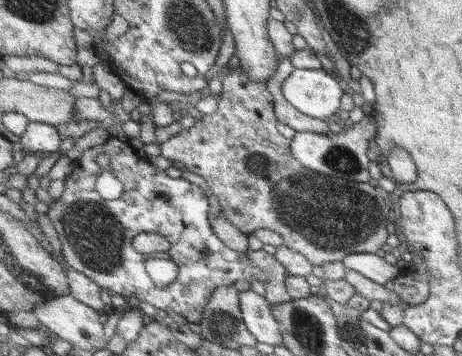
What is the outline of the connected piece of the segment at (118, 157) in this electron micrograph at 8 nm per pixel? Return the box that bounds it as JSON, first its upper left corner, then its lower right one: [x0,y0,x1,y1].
[48,136,267,324]

